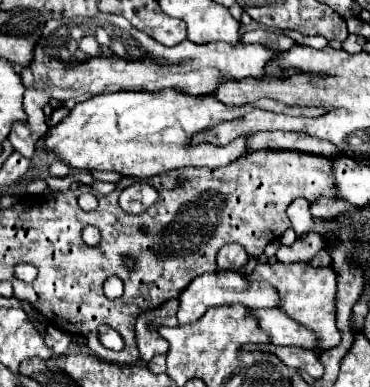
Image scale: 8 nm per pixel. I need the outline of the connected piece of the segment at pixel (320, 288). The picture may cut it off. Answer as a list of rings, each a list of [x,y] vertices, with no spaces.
[[[299,262],[299,264],[259,264],[255,272],[249,276],[249,280],[265,280],[269,282],[277,294],[279,294],[279,308],[293,318],[297,324],[307,328],[317,336],[315,352],[329,350],[341,342],[341,336],[335,326],[335,290],[337,290],[337,274],[327,268],[313,268],[311,264]]]

